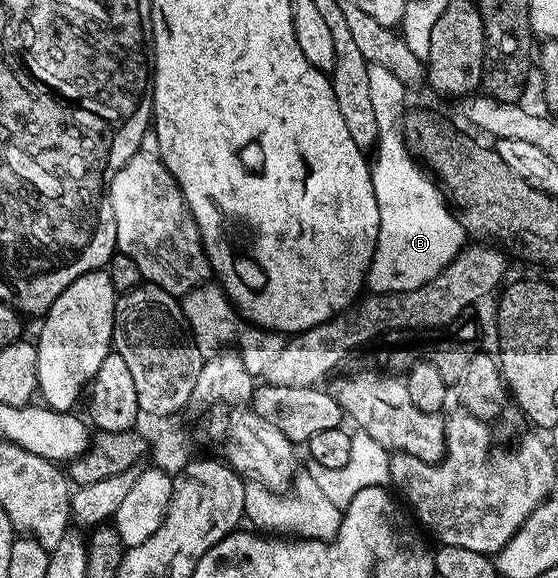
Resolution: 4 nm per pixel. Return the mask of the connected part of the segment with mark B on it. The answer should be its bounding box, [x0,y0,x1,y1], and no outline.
[365,65,465,294]

